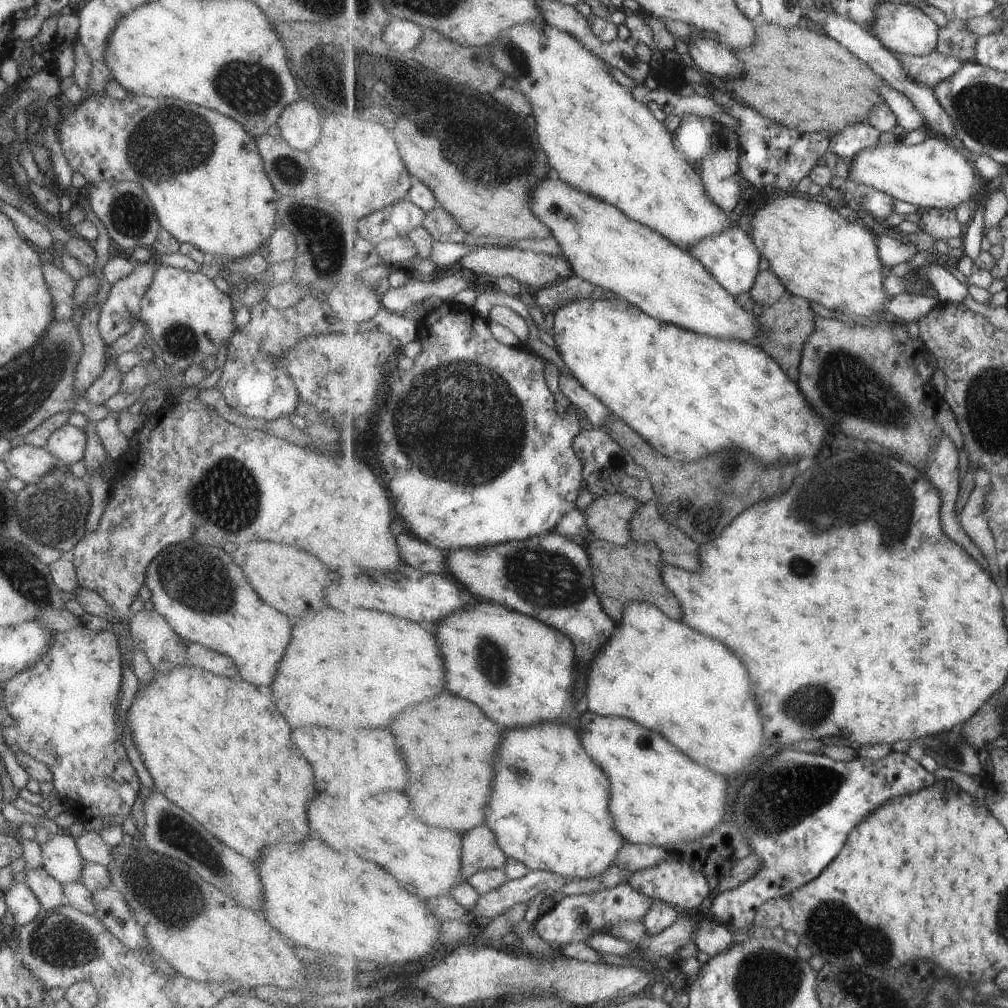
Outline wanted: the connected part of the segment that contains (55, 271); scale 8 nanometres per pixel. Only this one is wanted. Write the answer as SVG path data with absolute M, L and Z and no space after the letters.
M44 262L41 267L52 297L55 318L61 321L68 320L74 312L72 297L76 280L52 262Z

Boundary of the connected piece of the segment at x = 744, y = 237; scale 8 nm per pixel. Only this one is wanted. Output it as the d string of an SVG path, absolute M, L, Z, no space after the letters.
M739 226L721 232L720 235L712 235L708 239L701 240L701 243L694 245L689 251L698 257L735 297L744 292L751 292L761 275L760 264L762 264L762 258L765 257L751 234Z

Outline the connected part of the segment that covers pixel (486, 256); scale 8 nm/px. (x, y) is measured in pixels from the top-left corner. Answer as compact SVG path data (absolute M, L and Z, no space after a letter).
M491 246L480 247L466 254L458 260L461 266L470 269L480 275L482 279L497 281L501 276L512 275L526 285L540 286L540 288L557 283L576 274L573 265L566 255L552 255L548 253L536 253L534 251L522 250L522 248L494 248Z

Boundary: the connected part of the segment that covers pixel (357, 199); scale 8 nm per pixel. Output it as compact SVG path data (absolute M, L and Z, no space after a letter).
M336 114L323 117L320 138L307 153L315 170L316 196L332 203L342 216L357 216L362 220L398 201L408 199L409 192L416 183L400 154L400 146L394 140L392 132L380 124L356 120L356 116L354 120L348 120L348 116L340 114L340 122Z

